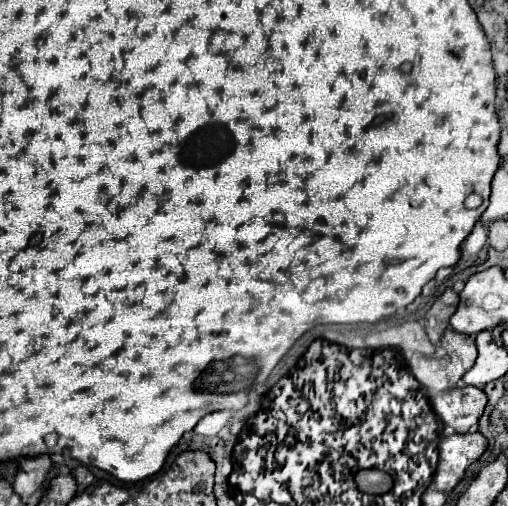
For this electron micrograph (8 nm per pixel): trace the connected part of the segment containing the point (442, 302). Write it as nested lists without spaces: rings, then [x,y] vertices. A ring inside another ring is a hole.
[[[446,290],[428,310],[426,314],[426,332],[432,344],[438,344],[444,330],[448,328],[450,316],[456,312],[458,308],[458,294],[454,290]]]

